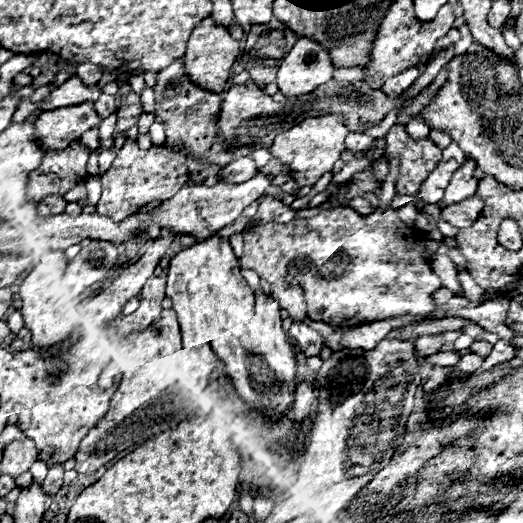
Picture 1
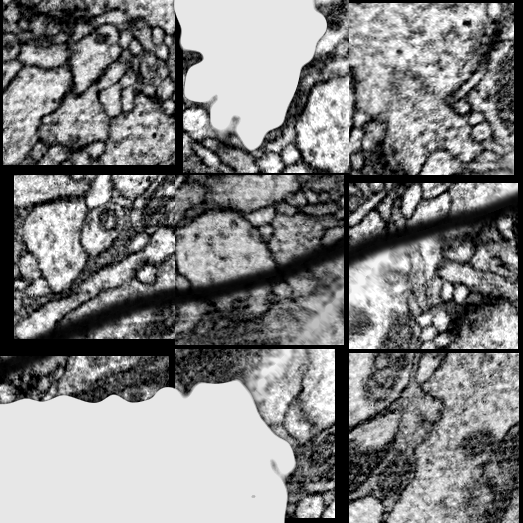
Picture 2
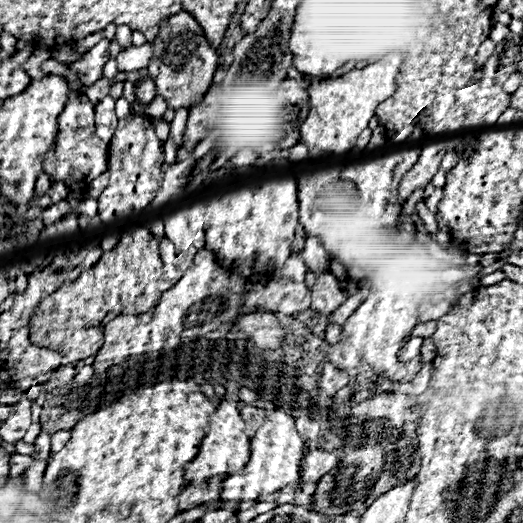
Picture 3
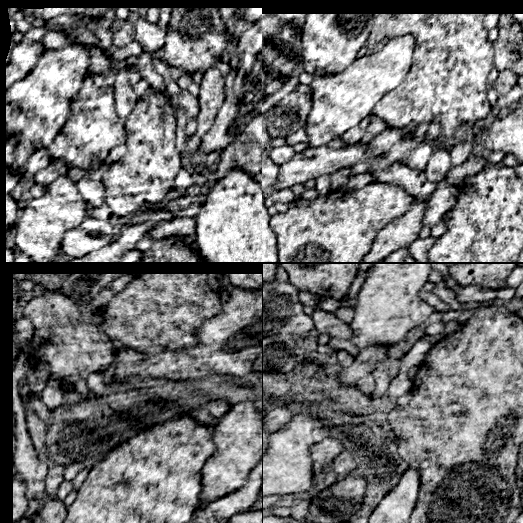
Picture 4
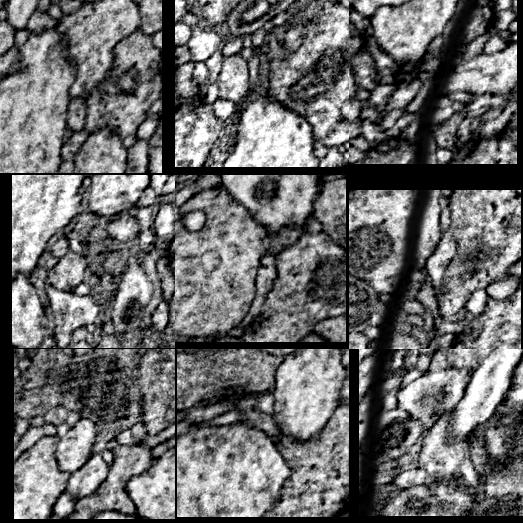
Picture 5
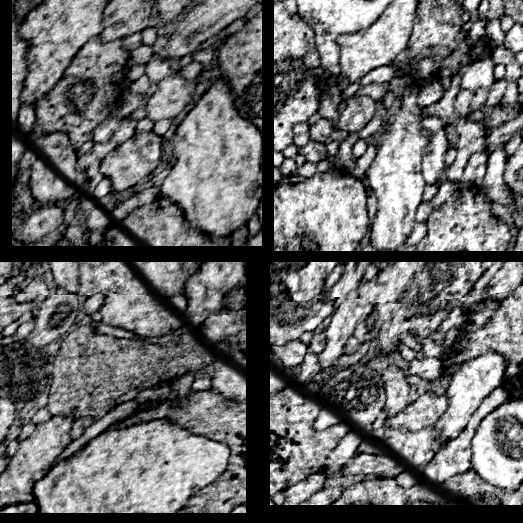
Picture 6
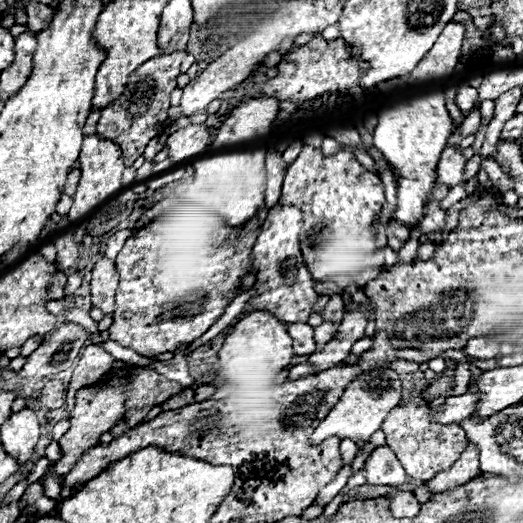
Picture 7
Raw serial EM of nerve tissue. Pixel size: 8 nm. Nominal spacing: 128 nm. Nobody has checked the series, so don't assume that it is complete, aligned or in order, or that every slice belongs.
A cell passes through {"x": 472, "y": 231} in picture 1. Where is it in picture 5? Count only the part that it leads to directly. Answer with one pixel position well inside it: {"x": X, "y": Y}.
{"x": 496, "y": 212}

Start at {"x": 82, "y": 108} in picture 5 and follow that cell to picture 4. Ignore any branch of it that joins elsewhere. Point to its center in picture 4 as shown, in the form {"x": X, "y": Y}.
{"x": 41, "y": 159}

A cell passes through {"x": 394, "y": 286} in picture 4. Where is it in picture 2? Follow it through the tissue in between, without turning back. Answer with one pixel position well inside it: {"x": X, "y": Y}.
{"x": 368, "y": 344}

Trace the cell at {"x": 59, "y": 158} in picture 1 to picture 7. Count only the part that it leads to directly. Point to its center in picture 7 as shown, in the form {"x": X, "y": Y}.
{"x": 142, "y": 113}

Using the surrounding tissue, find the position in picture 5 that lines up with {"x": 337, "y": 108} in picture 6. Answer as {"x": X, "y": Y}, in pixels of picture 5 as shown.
{"x": 389, "y": 84}

